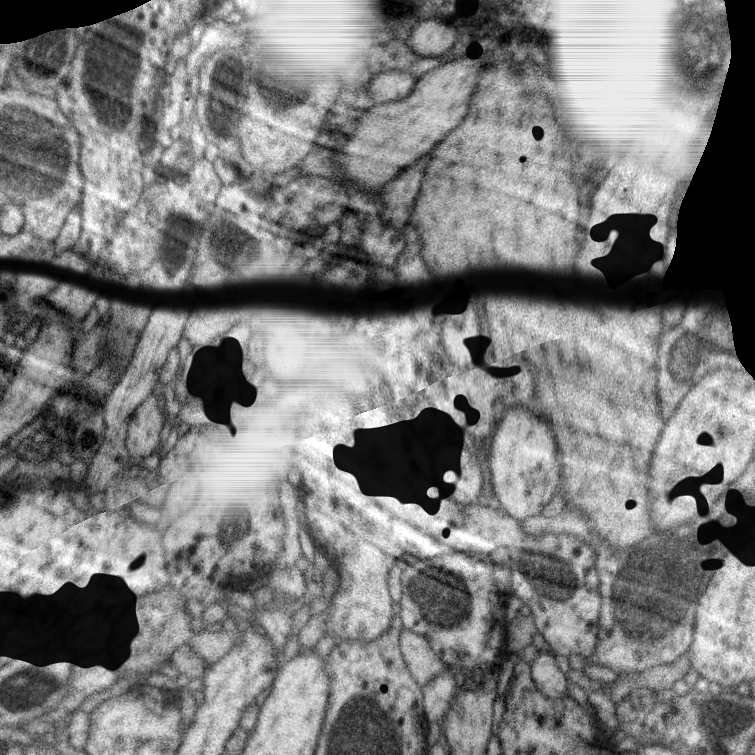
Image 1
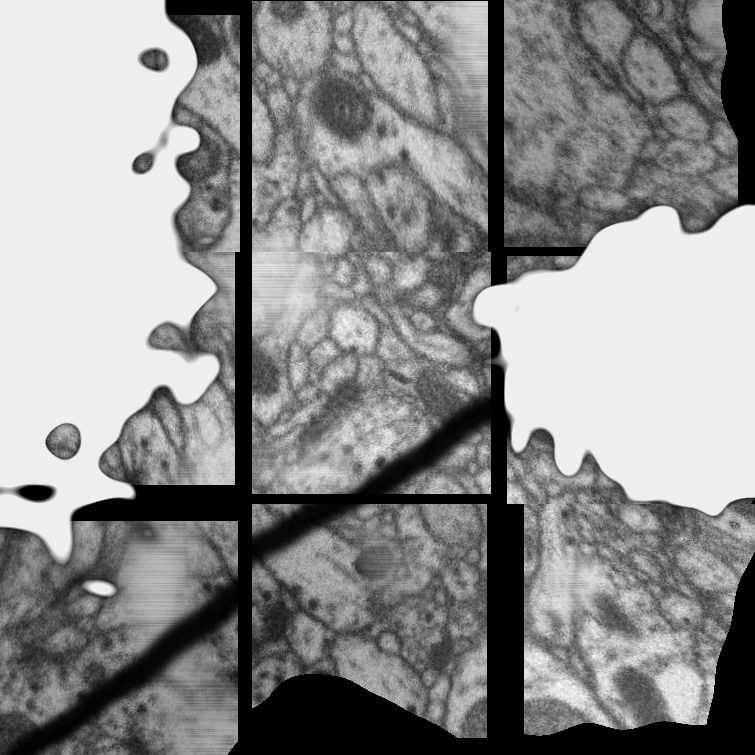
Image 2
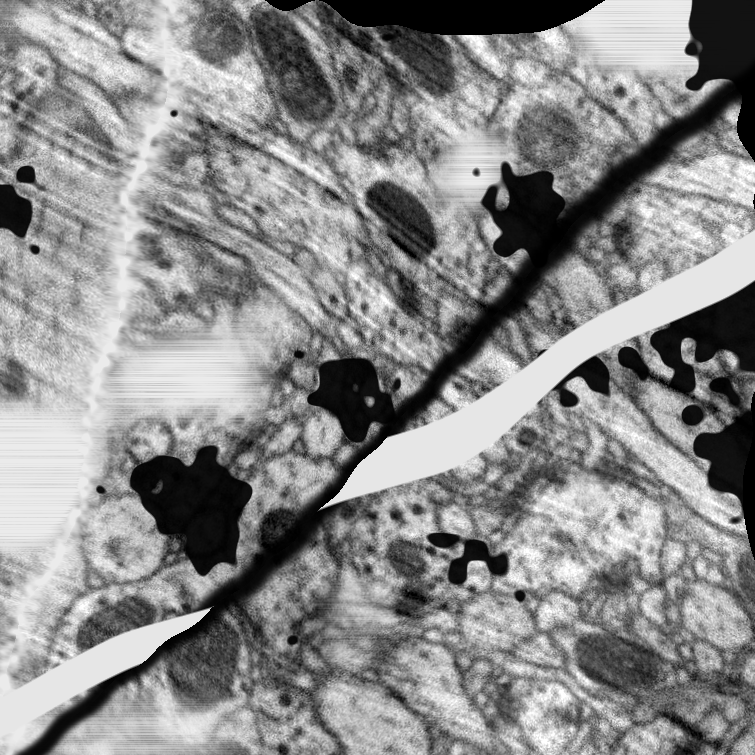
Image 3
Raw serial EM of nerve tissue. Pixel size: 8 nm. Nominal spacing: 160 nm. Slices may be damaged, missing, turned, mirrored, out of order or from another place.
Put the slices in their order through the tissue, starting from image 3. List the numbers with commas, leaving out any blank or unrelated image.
3, 1, 2

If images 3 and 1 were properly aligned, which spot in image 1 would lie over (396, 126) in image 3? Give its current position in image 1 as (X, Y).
(156, 149)

